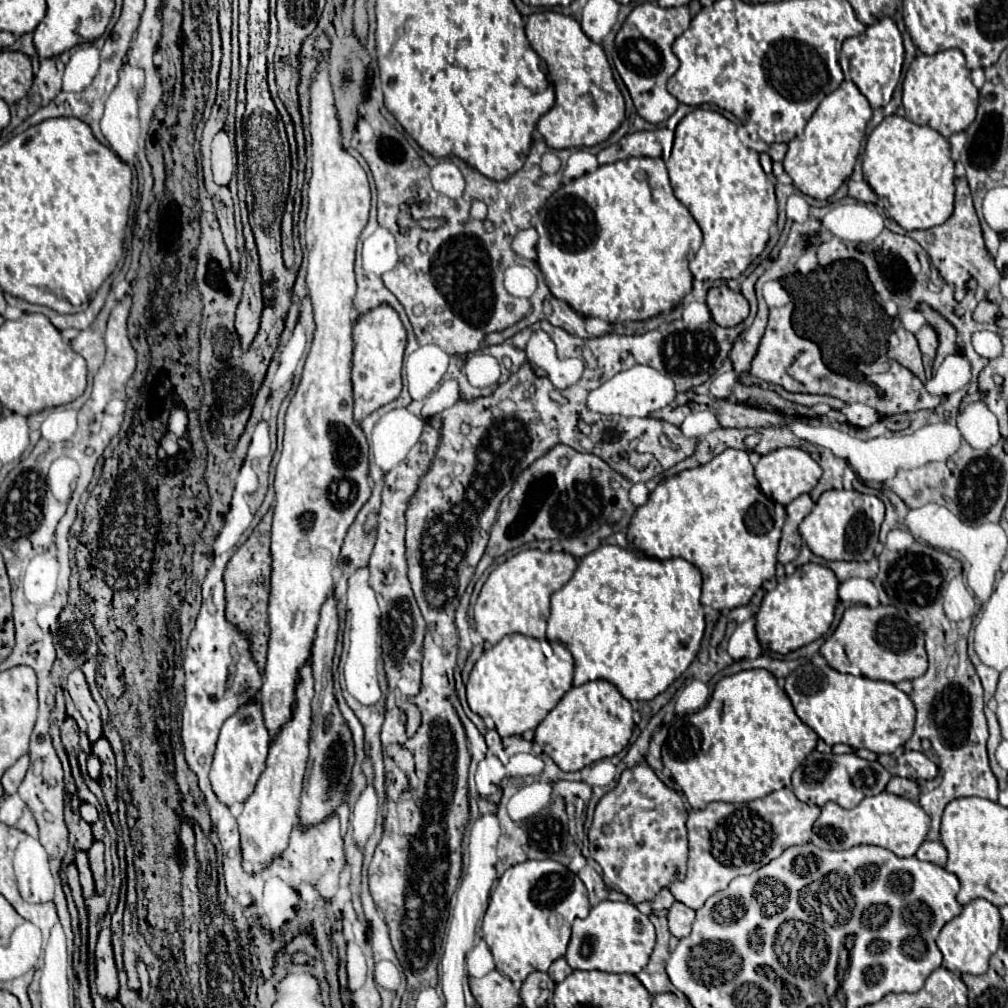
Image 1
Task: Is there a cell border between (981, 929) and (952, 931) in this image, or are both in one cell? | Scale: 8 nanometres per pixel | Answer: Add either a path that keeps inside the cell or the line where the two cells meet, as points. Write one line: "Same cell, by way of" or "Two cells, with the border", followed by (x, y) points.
Same cell, by way of (954, 923)

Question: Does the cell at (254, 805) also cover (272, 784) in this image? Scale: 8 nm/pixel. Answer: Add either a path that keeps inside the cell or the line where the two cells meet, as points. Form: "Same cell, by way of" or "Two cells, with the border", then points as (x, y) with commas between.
Same cell, by way of (272, 799)

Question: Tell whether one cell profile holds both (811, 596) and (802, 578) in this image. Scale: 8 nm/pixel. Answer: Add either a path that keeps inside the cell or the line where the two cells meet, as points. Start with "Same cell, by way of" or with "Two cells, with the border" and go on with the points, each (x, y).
Same cell, by way of (811, 587)

